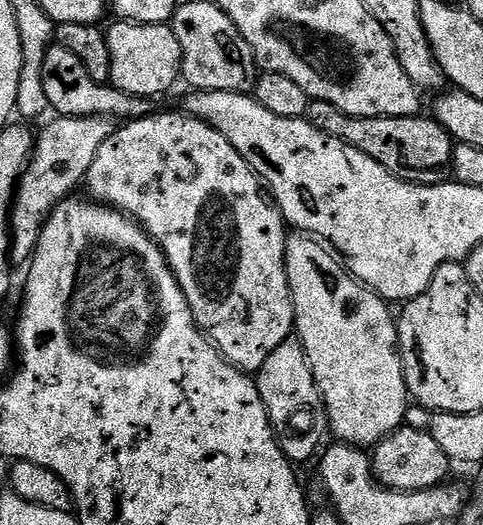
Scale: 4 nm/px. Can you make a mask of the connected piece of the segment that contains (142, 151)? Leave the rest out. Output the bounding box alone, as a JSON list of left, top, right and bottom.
[84,112,295,372]

